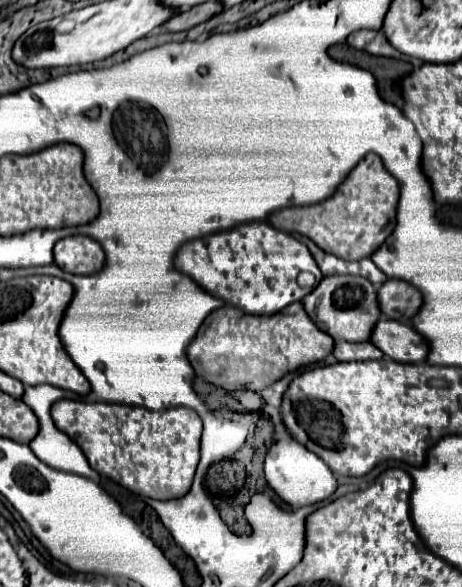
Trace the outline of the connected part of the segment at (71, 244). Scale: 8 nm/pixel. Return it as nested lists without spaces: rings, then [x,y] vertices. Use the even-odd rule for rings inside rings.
[[[67,236],[53,248],[55,264],[71,274],[97,274],[105,266],[105,254],[99,242],[89,236]]]

